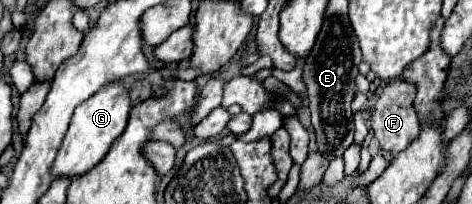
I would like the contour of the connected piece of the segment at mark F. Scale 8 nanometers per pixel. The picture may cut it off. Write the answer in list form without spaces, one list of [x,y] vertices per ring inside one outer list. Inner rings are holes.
[[[394,79],[382,89],[378,99],[370,107],[370,113],[372,113],[370,115],[370,131],[372,131],[372,135],[378,141],[378,147],[382,151],[398,155],[400,151],[404,151],[418,137],[420,121],[418,121],[418,115],[412,107],[414,95],[416,95],[416,85],[414,83],[404,81],[404,79]]]

